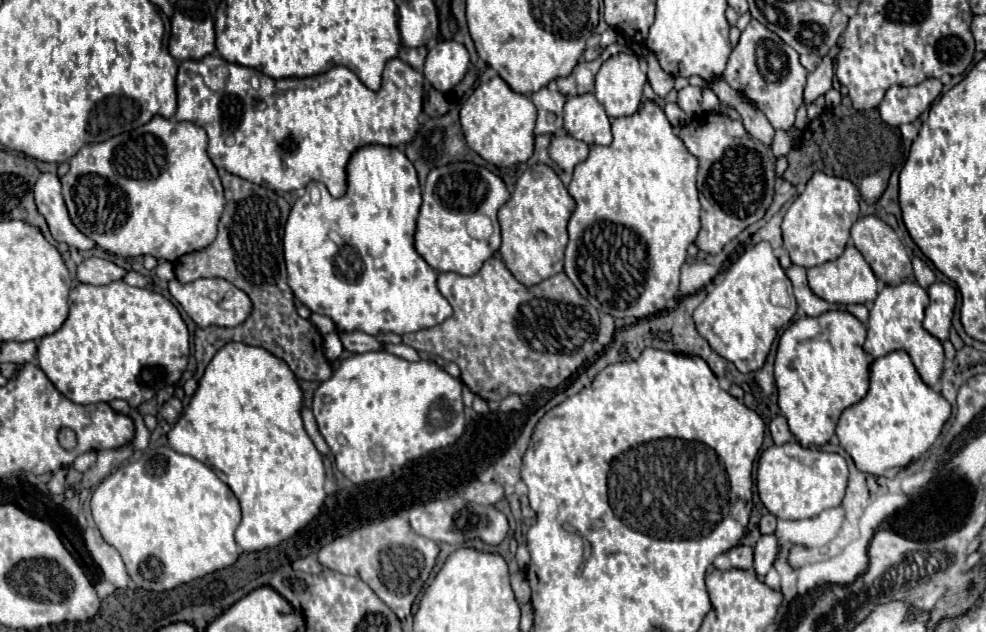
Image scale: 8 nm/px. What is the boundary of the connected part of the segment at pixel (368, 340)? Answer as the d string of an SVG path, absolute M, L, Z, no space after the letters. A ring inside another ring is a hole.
M364 332L340 334L340 340L342 340L344 348L348 352L354 352L354 354L358 354L358 352L372 352L372 350L376 350L376 352L384 350L384 342L380 342L378 338L374 338L370 334L364 334Z

